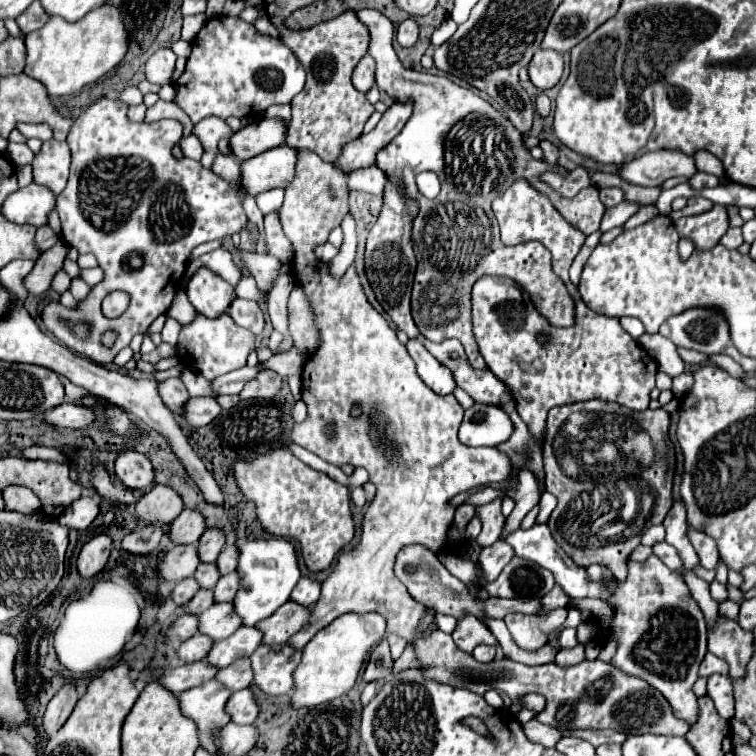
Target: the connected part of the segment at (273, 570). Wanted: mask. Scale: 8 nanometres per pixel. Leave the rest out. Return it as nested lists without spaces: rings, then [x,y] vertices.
[[[261,539],[257,543],[237,543],[241,549],[239,557],[239,575],[241,575],[241,589],[233,599],[235,613],[243,619],[245,625],[255,625],[261,619],[273,615],[285,601],[289,601],[293,587],[297,585],[301,571],[297,561],[295,545],[287,539]]]

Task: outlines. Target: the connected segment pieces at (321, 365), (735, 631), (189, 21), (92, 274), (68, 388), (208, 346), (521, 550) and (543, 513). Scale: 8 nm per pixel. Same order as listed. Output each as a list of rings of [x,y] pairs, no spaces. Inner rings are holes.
[[[299,150],[295,179],[285,187],[285,201],[277,215],[287,239],[293,243],[295,249],[293,273],[299,279],[307,301],[311,303],[313,321],[319,331],[319,347],[309,355],[303,367],[303,401],[309,407],[309,417],[307,421],[293,427],[291,437],[297,445],[319,455],[327,463],[363,465],[369,473],[369,481],[377,487],[377,493],[363,517],[359,543],[339,553],[331,575],[323,581],[321,597],[313,605],[313,621],[309,621],[309,625],[301,629],[301,633],[289,639],[289,645],[295,649],[303,649],[305,643],[309,643],[317,631],[321,631],[325,625],[329,625],[343,613],[377,611],[387,619],[387,635],[399,635],[409,643],[415,639],[431,637],[437,631],[437,621],[433,619],[433,623],[429,623],[429,627],[421,631],[427,607],[415,601],[405,589],[405,585],[397,581],[393,573],[395,557],[405,545],[423,545],[433,555],[441,555],[451,543],[449,529],[455,519],[455,507],[449,505],[449,499],[479,483],[502,482],[508,478],[511,471],[509,457],[497,447],[469,447],[459,441],[457,429],[461,423],[463,407],[453,395],[433,393],[417,377],[415,363],[407,353],[405,345],[397,339],[385,317],[367,301],[355,265],[351,265],[347,273],[337,279],[329,271],[329,263],[317,259],[315,247],[327,243],[331,229],[341,223],[347,211],[349,191],[347,175],[343,173],[343,169],[335,163],[323,161],[309,150]],[[353,407],[361,409],[359,417],[351,415]],[[327,425],[331,425],[333,429],[331,437],[325,433]]]
[[[717,615],[713,627],[707,629],[709,651],[729,663],[731,677],[743,677],[745,665],[753,651],[753,635],[745,631],[737,619]]]
[[[197,13],[197,15],[187,15],[183,17],[183,41],[193,41],[195,35],[201,31],[201,27],[205,25],[207,17],[205,13]]]
[[[99,267],[95,269],[81,269],[81,279],[87,283],[87,285],[97,285],[101,279],[103,279],[103,271]]]
[[[61,377],[61,381],[63,381],[63,385],[65,385],[65,393],[67,393],[67,401],[71,401],[71,403],[77,403],[83,395],[87,395],[87,391],[85,389],[81,389],[81,387],[77,387],[77,385],[73,385],[67,377]]]
[[[197,313],[197,317],[181,329],[179,343],[177,343],[177,357],[183,365],[197,369],[207,381],[211,381],[219,375],[243,367],[247,363],[247,355],[255,347],[257,347],[255,335],[249,333],[245,327],[237,325],[229,313],[221,313],[215,319]]]
[[[533,525],[527,531],[521,529],[521,547],[513,547],[513,551],[515,551],[515,555],[521,555],[527,561],[533,561],[539,567],[551,571],[555,575],[557,585],[567,593],[569,599],[577,599],[577,597],[599,597],[599,599],[605,599],[609,595],[609,591],[603,589],[603,581],[587,583],[585,569],[577,569],[577,565],[573,565],[573,561],[569,561],[569,557],[565,557],[563,549],[553,541],[547,525]]]
[[[546,491],[541,495],[538,505],[540,510],[536,522],[539,524],[547,523],[552,511],[557,505],[557,499],[554,495]]]

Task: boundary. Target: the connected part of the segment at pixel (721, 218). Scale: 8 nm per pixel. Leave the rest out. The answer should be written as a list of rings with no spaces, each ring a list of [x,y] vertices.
[[[715,205],[709,213],[679,219],[675,229],[679,237],[693,241],[697,251],[711,251],[729,229],[727,211],[723,205]]]

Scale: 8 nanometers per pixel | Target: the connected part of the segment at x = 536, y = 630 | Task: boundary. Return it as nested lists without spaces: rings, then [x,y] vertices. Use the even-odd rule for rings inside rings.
[[[555,609],[553,613],[547,613],[545,617],[535,615],[523,615],[523,613],[511,613],[505,617],[505,623],[511,631],[513,641],[527,651],[535,651],[547,641],[547,633],[561,627],[565,623],[567,609]]]

